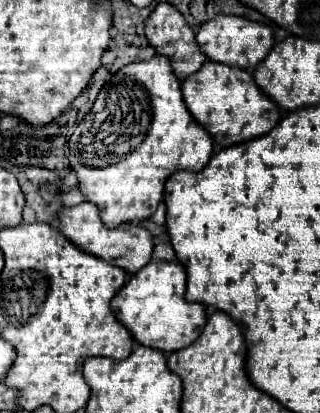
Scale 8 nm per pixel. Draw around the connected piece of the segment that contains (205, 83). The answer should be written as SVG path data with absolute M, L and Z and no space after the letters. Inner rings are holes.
M206 62L200 72L184 80L182 96L192 118L212 136L218 148L230 148L264 136L280 122L280 108L256 88L252 76L240 68L228 68L226 64Z

